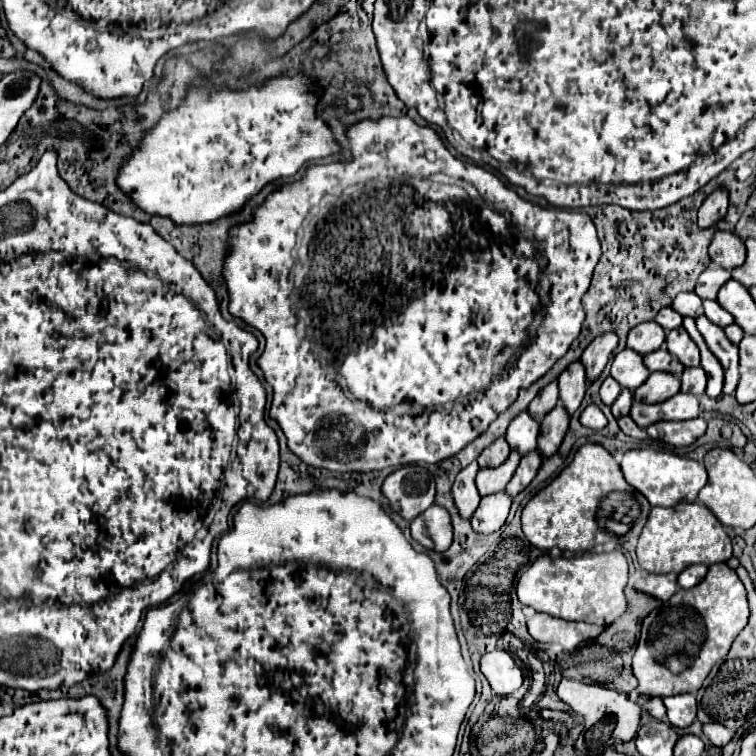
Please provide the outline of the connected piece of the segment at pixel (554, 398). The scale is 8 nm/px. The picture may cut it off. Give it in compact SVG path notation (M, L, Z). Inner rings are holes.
M550 382L528 406L528 412L534 416L534 420L542 420L554 406L558 404L558 384Z

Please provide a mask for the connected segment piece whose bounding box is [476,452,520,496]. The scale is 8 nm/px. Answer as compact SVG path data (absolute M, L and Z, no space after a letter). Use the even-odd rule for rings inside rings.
M512 452L502 466L478 470L478 474L476 474L476 488L478 488L480 496L490 496L494 492L502 492L506 488L506 484L510 482L518 462L520 462L518 452Z

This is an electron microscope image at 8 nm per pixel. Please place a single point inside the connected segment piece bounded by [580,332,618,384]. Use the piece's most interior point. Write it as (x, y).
(595, 357)

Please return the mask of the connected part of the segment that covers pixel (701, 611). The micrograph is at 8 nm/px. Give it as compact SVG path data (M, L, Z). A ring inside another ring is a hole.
M712 564L708 566L706 578L696 584L690 590L678 590L668 602L664 602L660 608L652 610L644 620L642 620L642 632L636 644L634 652L634 662L632 670L634 676L638 678L638 688L632 692L632 698L636 700L638 694L650 694L650 696L674 696L682 692L698 692L704 678L710 674L712 666L724 658L738 636L738 632L746 626L748 622L748 602L746 602L746 590L736 576L736 572L728 564Z

